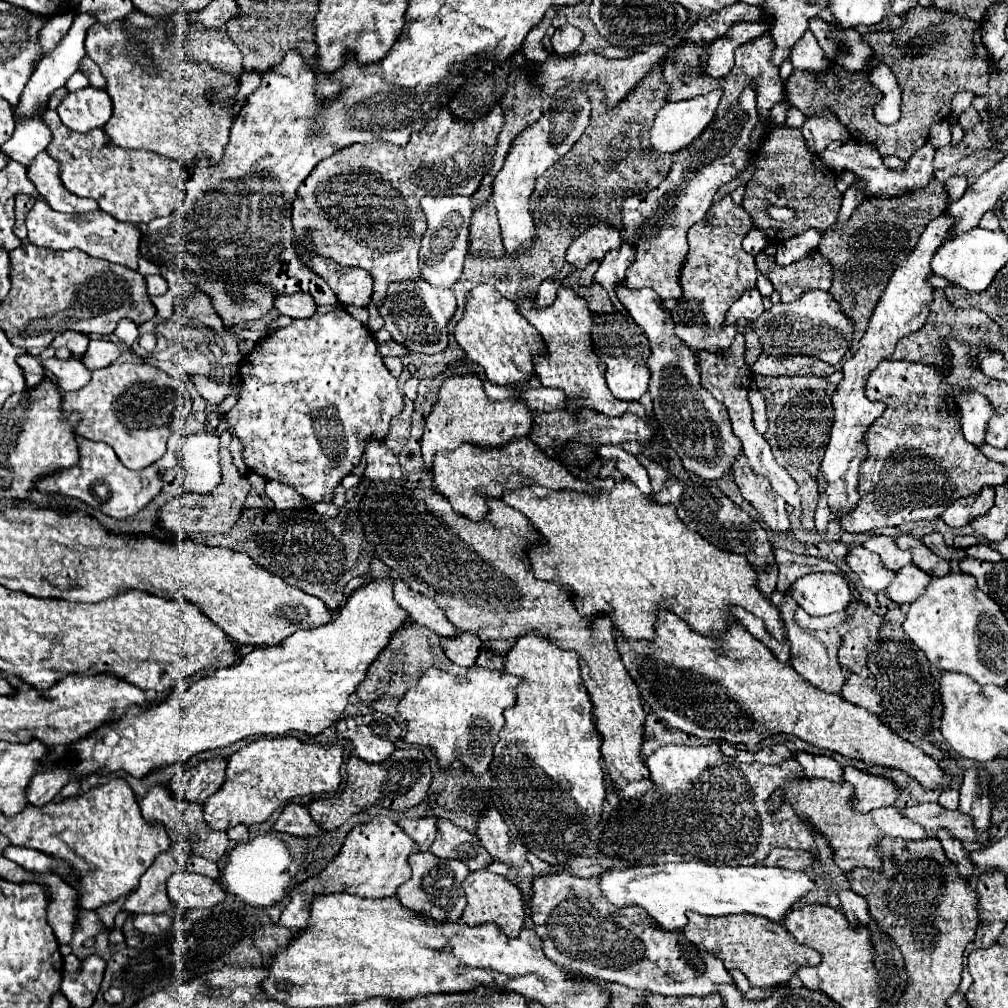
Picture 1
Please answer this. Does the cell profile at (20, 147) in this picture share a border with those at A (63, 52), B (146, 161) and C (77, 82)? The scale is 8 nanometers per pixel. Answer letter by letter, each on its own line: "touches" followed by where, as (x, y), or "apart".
A: touches (31, 113)
B: touches (49, 128)
C: apart

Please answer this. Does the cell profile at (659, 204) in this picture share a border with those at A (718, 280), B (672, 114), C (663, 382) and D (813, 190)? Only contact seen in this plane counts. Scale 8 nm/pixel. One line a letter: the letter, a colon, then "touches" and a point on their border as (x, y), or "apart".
A: touches (685, 257)
B: touches (696, 137)
C: touches (644, 287)
D: touches (772, 133)

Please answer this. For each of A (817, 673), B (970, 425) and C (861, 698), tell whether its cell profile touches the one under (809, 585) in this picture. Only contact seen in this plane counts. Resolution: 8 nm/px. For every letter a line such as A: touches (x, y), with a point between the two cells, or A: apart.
A: touches (793, 597)
B: apart
C: apart

